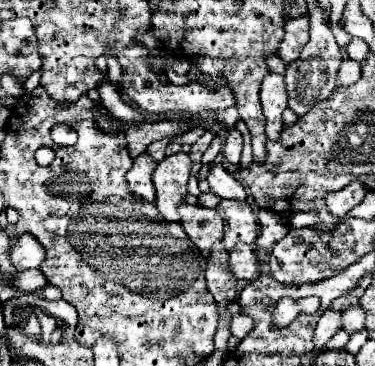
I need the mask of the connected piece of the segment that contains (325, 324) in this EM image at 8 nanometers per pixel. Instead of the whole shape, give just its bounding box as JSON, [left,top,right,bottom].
[314,310,342,348]

